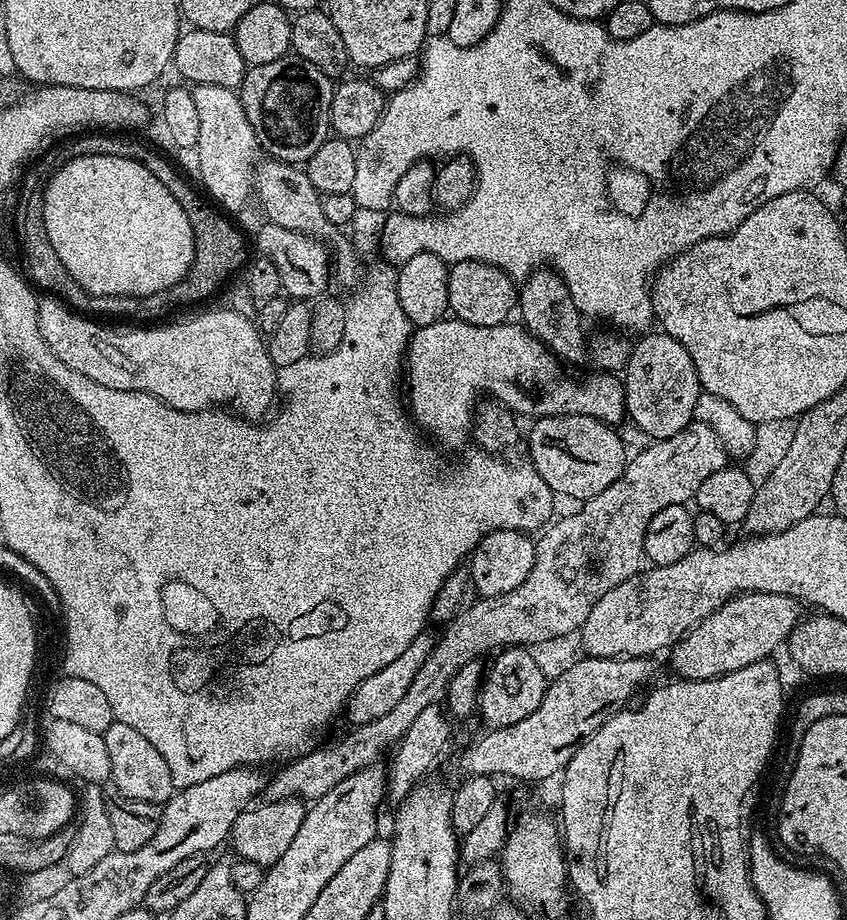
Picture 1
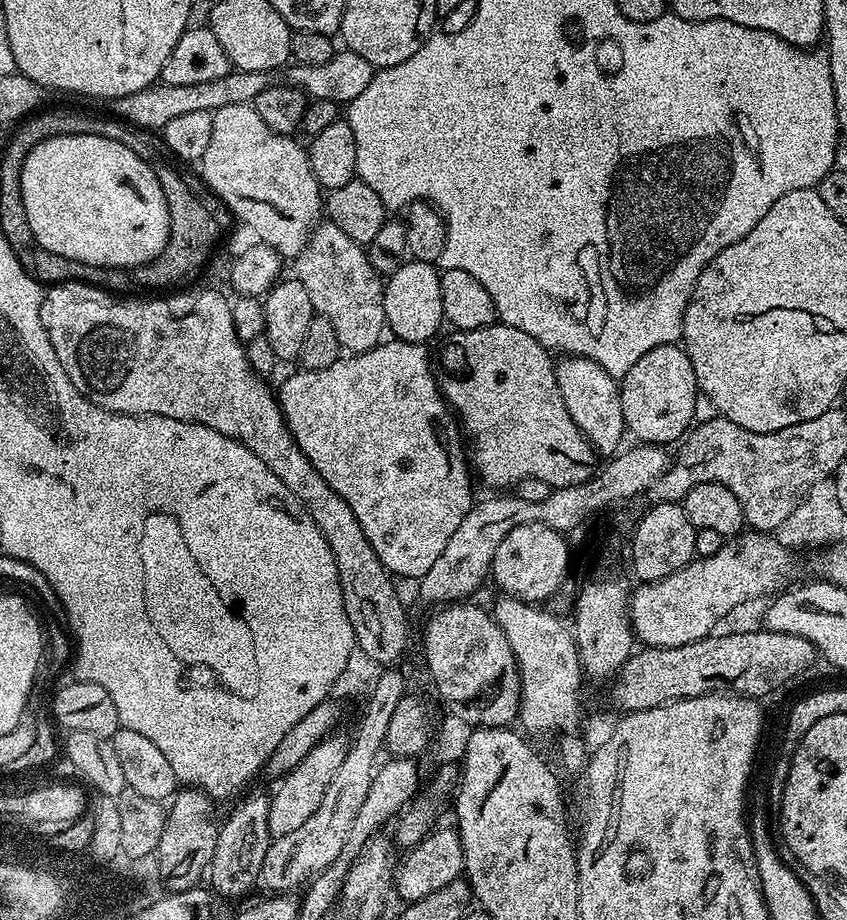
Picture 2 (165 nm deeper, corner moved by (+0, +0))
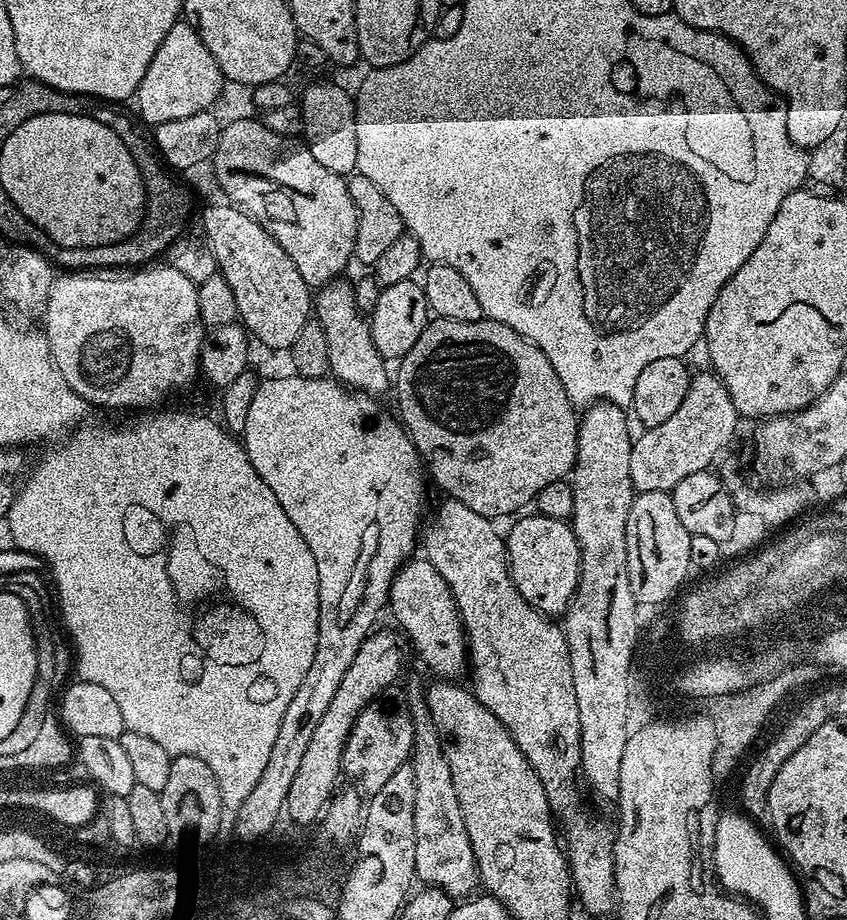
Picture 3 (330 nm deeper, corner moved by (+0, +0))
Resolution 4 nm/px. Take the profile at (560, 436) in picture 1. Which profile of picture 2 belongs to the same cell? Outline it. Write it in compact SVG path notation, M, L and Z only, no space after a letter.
M499 322L478 330L456 330L451 334L453 336L440 352L440 364L438 360L440 395L444 399L452 396L452 402L456 400L450 406L451 411L463 424L468 424L472 432L474 450L470 453L470 464L475 475L484 476L485 482L496 488L492 490L511 489L521 477L541 479L551 489L588 483L597 471L598 453L582 430L578 430L574 418L570 418L570 410L566 410L558 394L556 365L549 349L523 330L514 330L514 326Z

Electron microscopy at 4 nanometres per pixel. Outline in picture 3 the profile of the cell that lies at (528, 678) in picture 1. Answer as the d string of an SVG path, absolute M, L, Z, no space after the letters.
M413 558L397 571L388 592L388 600L397 622L404 627L413 648L420 655L421 662L436 675L433 677L452 682L460 678L456 676L463 672L465 675L466 637L460 611L454 602L450 586L446 586L446 578L434 570L427 558Z

